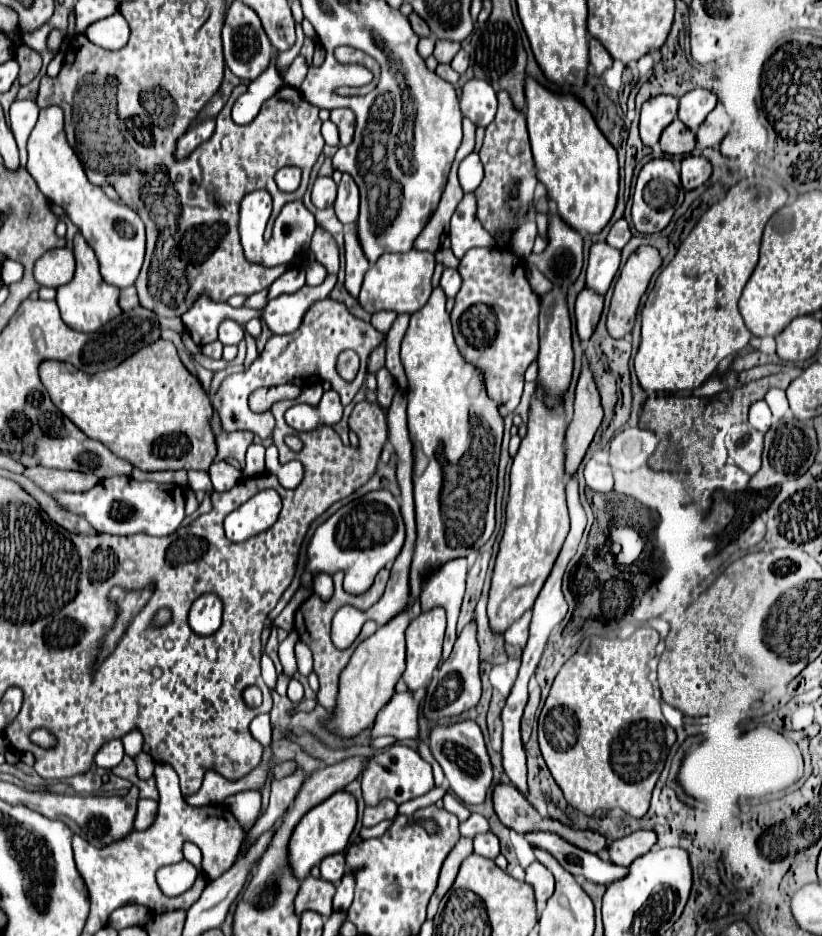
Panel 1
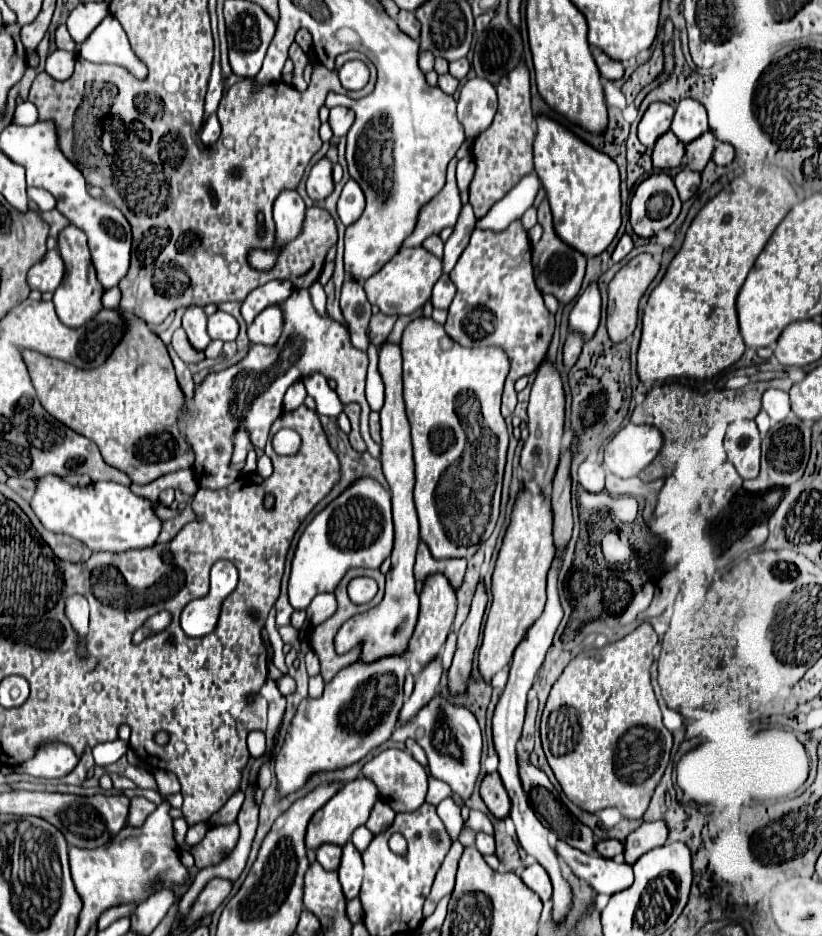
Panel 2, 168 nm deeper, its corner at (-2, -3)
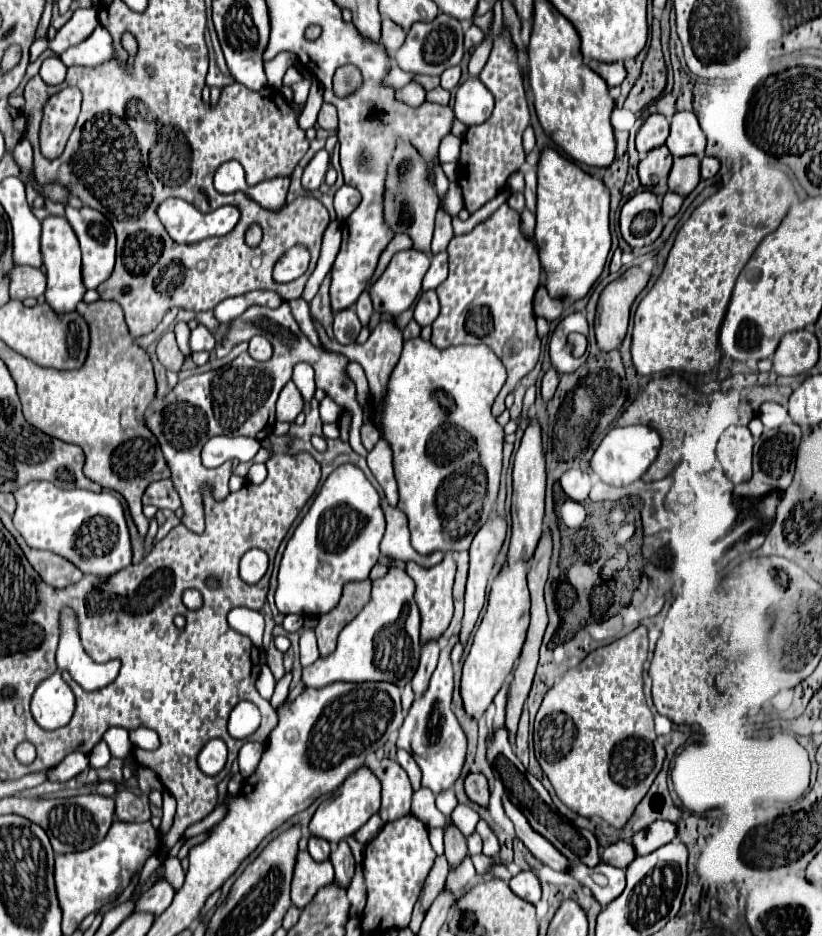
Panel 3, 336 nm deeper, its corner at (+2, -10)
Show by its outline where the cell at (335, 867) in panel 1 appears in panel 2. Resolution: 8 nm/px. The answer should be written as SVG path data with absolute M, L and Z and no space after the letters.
M322 844L316 850L316 860L326 868L326 870L338 870L338 862L342 856L342 848L336 844Z

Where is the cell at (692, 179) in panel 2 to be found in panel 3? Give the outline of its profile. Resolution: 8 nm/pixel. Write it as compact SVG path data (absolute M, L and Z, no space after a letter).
M668 191L668 193L664 195L664 201L662 201L662 213L664 213L664 217L666 217L666 219L674 217L674 215L680 211L682 203L684 203L684 197L682 197L682 195L678 195L678 193L674 193L674 191Z

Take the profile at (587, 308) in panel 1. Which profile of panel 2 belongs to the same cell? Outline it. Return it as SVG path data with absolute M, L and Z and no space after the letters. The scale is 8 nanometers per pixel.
M568 336L564 342L564 356L562 356L562 364L564 368L572 368L574 362L578 360L582 350L582 340L578 340L578 336Z

